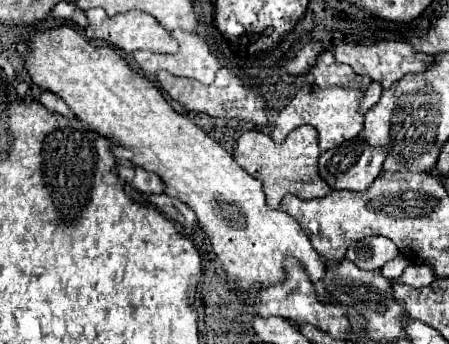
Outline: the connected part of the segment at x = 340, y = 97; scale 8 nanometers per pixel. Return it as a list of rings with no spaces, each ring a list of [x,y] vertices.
[[[306,85],[296,93],[296,97],[290,101],[290,105],[280,111],[270,137],[276,143],[282,143],[294,129],[298,129],[302,125],[312,125],[320,137],[320,151],[338,147],[340,143],[358,137],[358,133],[364,129],[364,115],[360,113],[362,99],[364,99],[364,93],[358,89],[352,89],[352,87],[338,85],[338,87],[320,89],[316,85]]]

